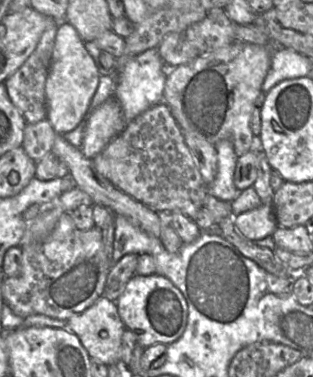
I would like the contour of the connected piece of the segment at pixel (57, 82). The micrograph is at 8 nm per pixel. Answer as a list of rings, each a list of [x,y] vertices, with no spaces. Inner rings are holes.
[[[67,21],[58,23],[50,69],[45,84],[46,118],[56,134],[66,134],[84,118],[99,84],[99,71],[76,29]]]

